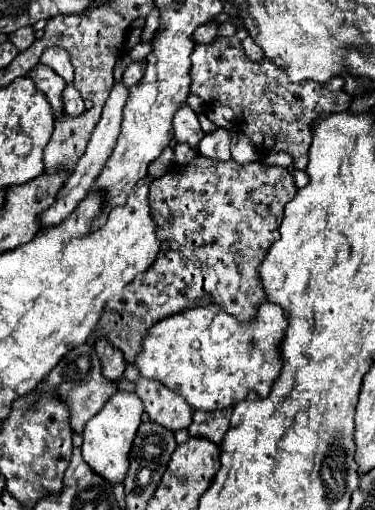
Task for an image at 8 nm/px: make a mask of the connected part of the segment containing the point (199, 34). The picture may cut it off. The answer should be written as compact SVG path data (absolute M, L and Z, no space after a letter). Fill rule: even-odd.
M202 24L196 32L192 32L192 38L198 44L210 44L216 38L216 30L218 30L216 24Z

